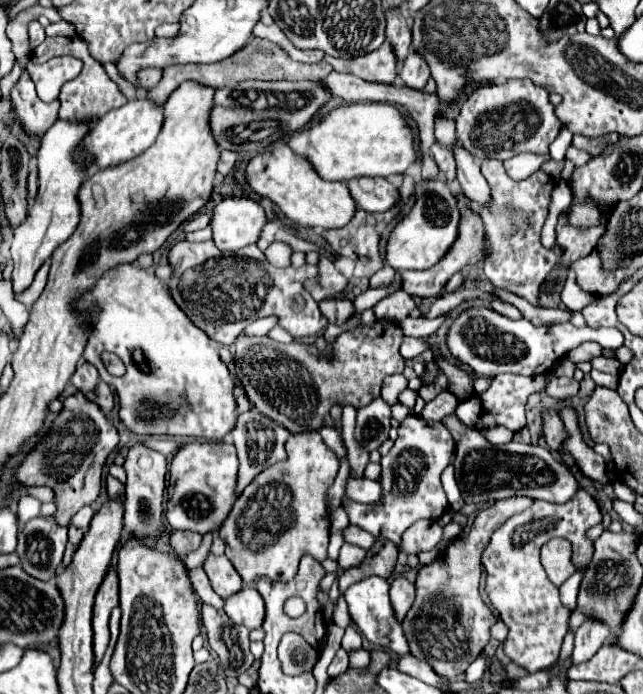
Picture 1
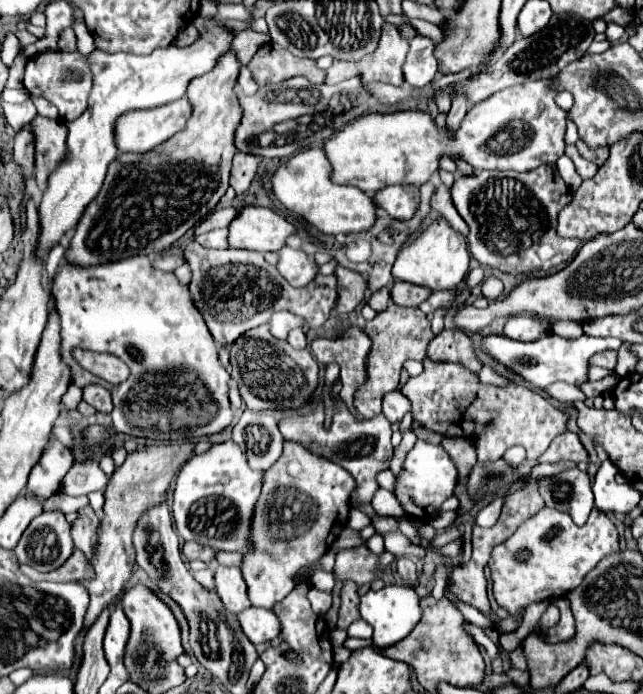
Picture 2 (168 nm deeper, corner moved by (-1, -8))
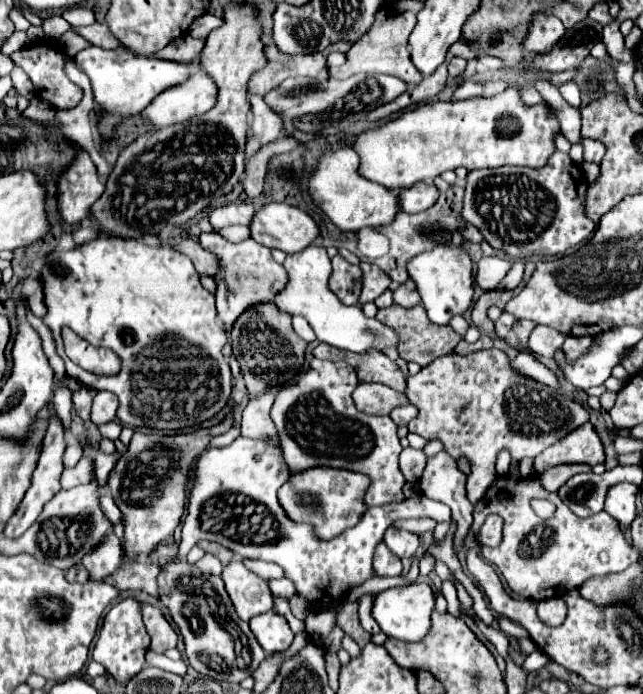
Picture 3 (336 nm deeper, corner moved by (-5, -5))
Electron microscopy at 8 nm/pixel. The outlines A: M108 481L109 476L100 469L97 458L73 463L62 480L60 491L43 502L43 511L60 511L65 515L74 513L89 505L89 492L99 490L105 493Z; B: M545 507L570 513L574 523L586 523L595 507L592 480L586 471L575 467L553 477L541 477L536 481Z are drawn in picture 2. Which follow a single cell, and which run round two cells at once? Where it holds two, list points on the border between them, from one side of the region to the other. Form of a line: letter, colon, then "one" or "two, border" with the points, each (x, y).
A: two, border (60, 491), (70, 495), (86, 495)
B: one

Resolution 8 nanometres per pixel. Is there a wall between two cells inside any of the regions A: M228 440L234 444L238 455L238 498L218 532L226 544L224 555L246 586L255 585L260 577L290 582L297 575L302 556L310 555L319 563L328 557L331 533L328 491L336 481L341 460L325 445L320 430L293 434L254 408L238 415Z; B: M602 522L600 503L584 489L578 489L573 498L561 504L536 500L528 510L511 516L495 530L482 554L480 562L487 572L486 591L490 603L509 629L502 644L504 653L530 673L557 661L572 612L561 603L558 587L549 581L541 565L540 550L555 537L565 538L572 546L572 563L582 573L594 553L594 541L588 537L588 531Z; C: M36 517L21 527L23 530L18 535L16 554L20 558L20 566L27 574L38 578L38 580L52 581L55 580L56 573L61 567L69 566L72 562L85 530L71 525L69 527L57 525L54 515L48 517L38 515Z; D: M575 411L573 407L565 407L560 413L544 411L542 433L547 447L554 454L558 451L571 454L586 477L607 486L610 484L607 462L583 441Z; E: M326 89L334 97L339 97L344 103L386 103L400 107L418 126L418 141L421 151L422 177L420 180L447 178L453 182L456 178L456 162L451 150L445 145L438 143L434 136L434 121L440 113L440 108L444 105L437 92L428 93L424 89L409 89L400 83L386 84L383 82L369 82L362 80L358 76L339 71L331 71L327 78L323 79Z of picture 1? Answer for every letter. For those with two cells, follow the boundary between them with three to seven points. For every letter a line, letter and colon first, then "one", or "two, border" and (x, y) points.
A: two, border (289, 432), (284, 441), (285, 457), (260, 471), (238, 495)
B: one
C: two, border (68, 527), (67, 542), (61, 558), (61, 566)
D: two, border (558, 413), (567, 435), (567, 439), (560, 447), (560, 450)
E: two, border (436, 141), (429, 148), (429, 152), (436, 163), (439, 177)

